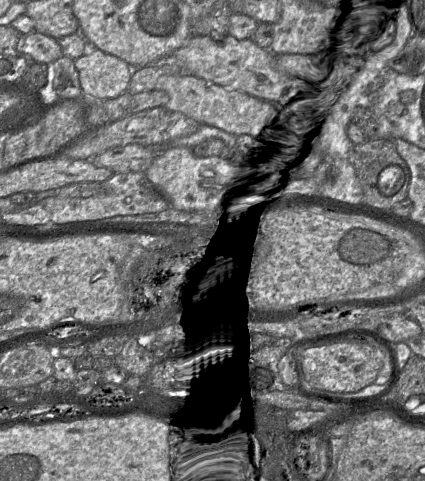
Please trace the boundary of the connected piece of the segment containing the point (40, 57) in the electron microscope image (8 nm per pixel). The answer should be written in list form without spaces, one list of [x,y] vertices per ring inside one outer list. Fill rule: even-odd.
[[[35,30],[20,36],[17,51],[31,62],[45,64],[50,64],[63,55],[57,39]]]

